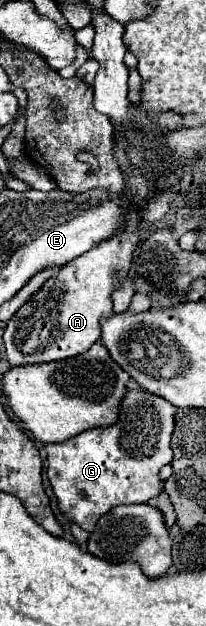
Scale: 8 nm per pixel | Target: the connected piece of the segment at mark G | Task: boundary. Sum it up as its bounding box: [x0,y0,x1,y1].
[45,390,177,532]

